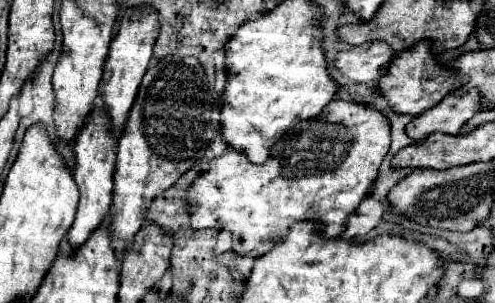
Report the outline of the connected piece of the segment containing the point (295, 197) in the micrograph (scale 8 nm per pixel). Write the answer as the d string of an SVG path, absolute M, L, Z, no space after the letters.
M330 101L324 111L308 121L292 127L274 147L266 163L252 165L242 153L226 151L222 157L210 161L210 167L196 177L188 187L186 203L190 211L192 229L218 229L232 235L232 251L242 257L260 257L272 245L270 233L284 235L296 221L316 221L322 227L322 237L338 237L348 215L368 195L382 159L390 149L390 123L374 111L360 107L356 101Z

